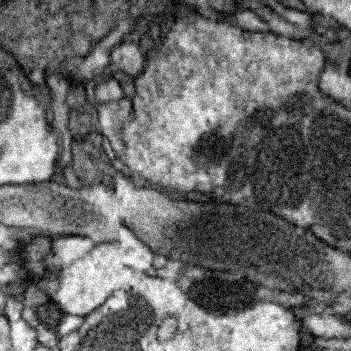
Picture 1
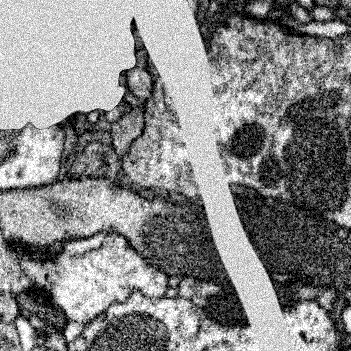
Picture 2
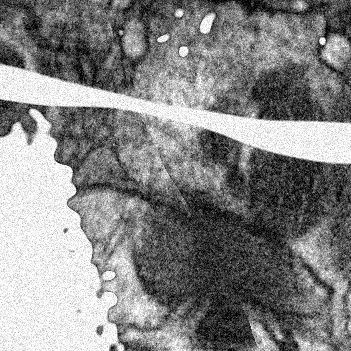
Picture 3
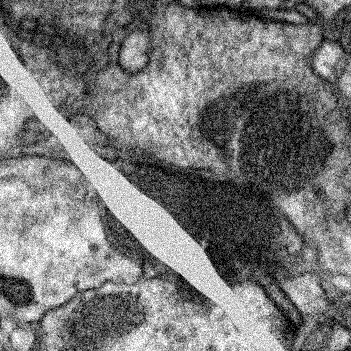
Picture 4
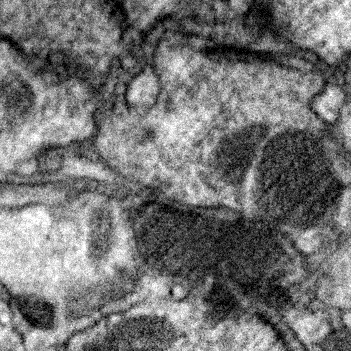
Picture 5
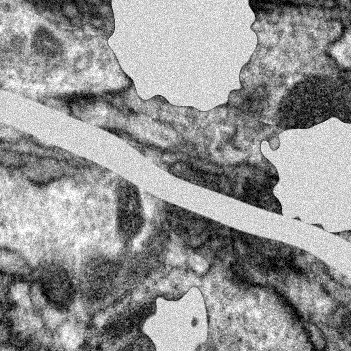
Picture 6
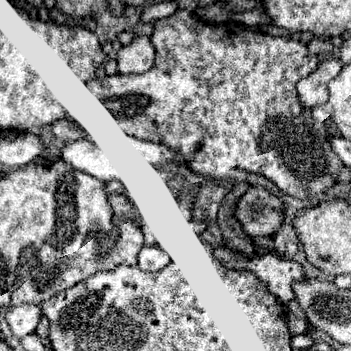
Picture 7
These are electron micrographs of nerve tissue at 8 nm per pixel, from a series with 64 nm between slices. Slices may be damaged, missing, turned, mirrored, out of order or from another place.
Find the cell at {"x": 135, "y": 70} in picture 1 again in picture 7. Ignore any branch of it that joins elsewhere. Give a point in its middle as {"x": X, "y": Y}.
{"x": 135, "y": 60}

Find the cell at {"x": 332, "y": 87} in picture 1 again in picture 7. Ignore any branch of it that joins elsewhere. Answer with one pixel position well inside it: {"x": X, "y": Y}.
{"x": 313, "y": 90}

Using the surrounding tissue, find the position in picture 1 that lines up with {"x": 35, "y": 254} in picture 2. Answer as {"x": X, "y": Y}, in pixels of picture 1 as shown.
{"x": 36, "y": 245}

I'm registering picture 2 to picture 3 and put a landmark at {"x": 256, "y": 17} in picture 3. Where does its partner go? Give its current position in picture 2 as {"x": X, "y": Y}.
{"x": 292, "y": 39}

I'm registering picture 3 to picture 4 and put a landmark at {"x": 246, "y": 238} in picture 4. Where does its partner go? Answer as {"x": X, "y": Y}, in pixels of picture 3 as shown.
{"x": 248, "y": 273}

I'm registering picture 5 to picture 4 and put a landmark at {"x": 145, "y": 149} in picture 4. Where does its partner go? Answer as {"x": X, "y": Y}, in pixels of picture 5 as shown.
{"x": 153, "y": 188}

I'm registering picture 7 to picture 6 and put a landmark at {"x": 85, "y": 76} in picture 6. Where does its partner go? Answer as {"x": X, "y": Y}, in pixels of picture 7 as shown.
{"x": 18, "y": 108}

